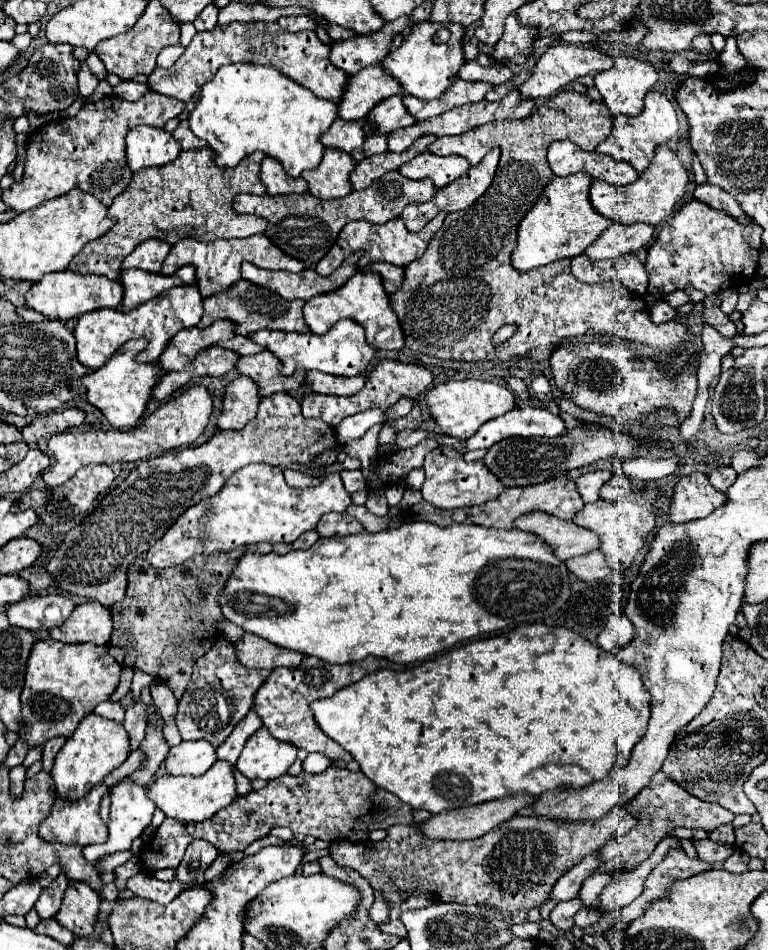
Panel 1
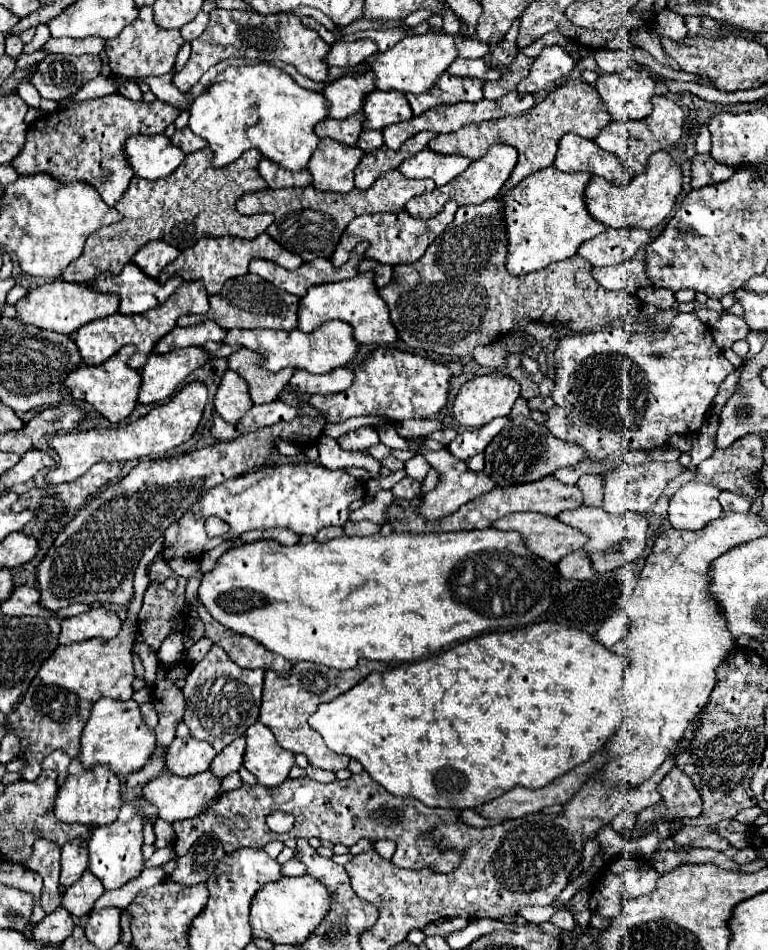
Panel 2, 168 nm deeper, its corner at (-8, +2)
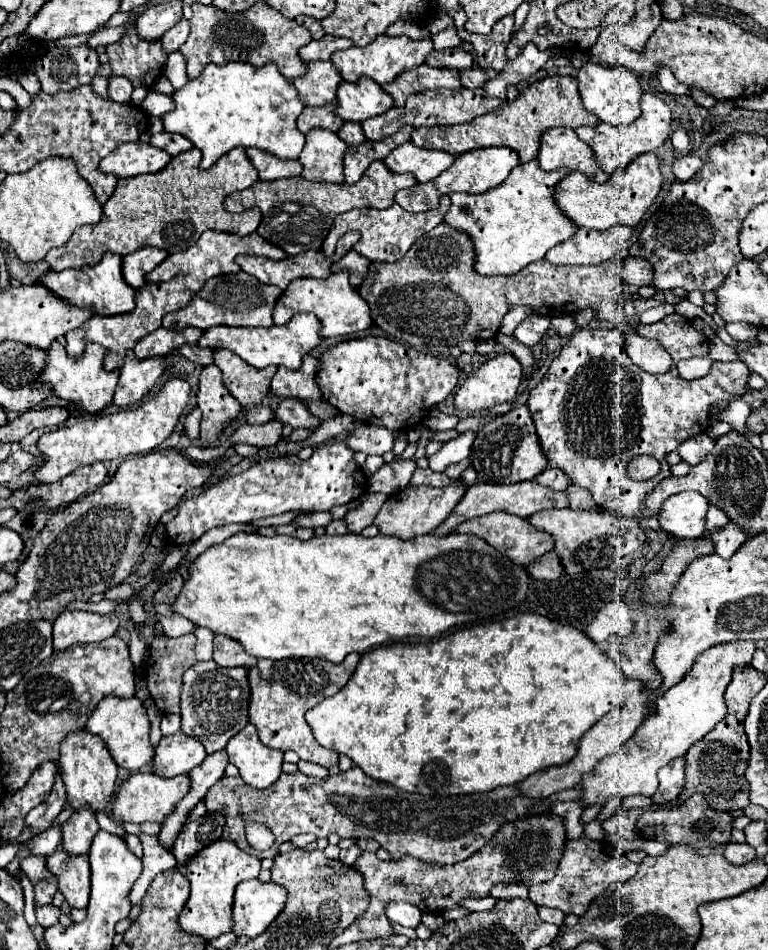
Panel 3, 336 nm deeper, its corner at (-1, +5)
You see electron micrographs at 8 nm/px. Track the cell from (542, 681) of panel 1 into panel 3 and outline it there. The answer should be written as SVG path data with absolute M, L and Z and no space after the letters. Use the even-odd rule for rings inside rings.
M520 612L500 622L488 622L488 624L456 630L438 640L418 642L418 644L398 642L362 654L362 660L356 672L352 674L352 678L346 682L346 686L332 698L326 698L318 706L310 708L306 712L306 722L312 728L312 734L320 746L330 748L338 754L346 754L358 768L364 770L366 776L378 782L388 782L406 792L418 792L426 796L432 794L452 796L452 794L486 792L496 786L518 784L542 768L570 762L578 750L578 742L582 734L622 702L624 702L624 674L594 642L590 642L590 638L586 638L580 630L572 626L564 626L536 612Z

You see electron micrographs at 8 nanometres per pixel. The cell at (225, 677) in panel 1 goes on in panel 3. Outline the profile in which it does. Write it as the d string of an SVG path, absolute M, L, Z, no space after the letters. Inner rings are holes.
M214 660L196 662L184 674L182 686L182 732L200 740L208 754L222 750L232 736L248 724L250 688L246 668L222 668Z

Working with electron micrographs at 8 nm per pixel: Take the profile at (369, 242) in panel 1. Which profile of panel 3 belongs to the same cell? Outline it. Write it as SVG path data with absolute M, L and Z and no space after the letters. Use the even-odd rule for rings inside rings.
M444 196L440 200L440 206L430 210L430 212L420 212L420 214L412 214L412 212L406 212L402 206L398 206L396 202L390 206L390 208L384 208L384 210L374 210L374 208L358 208L358 210L352 210L352 212L344 212L344 214L338 214L332 222L332 228L322 244L322 250L326 256L332 256L334 254L334 248L336 248L336 242L338 238L348 232L348 230L356 230L360 232L360 240L354 244L354 250L368 258L370 262L378 260L378 262L396 262L400 260L408 250L410 246L428 230L432 230L434 226L438 226L446 214L450 206L450 198Z

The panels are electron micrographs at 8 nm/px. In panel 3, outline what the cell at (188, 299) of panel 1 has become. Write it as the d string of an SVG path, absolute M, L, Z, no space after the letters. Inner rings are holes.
M178 276L178 278L172 278L170 282L146 284L144 288L138 290L138 295L135 296L136 308L132 312L118 314L118 316L104 316L104 318L92 316L90 320L86 320L82 324L82 328L66 334L66 352L70 354L70 358L78 358L88 342L96 342L108 350L108 364L104 364L104 368L118 370L118 366L122 366L122 358L124 358L126 350L132 350L140 338L154 332L156 328L160 328L164 314L184 308L190 302L192 292L186 288L184 282L186 280L182 276Z

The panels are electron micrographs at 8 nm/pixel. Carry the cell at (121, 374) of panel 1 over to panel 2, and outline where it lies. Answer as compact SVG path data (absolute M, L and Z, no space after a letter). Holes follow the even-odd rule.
M125 345L109 361L105 361L105 365L97 365L97 367L83 365L81 369L75 369L69 375L69 381L65 381L65 385L71 389L71 395L75 399L83 399L83 401L91 403L111 423L119 423L119 421L127 419L133 413L133 409L137 407L137 395L141 389L141 373L127 365L127 361L135 353L135 349L137 349L135 345Z

